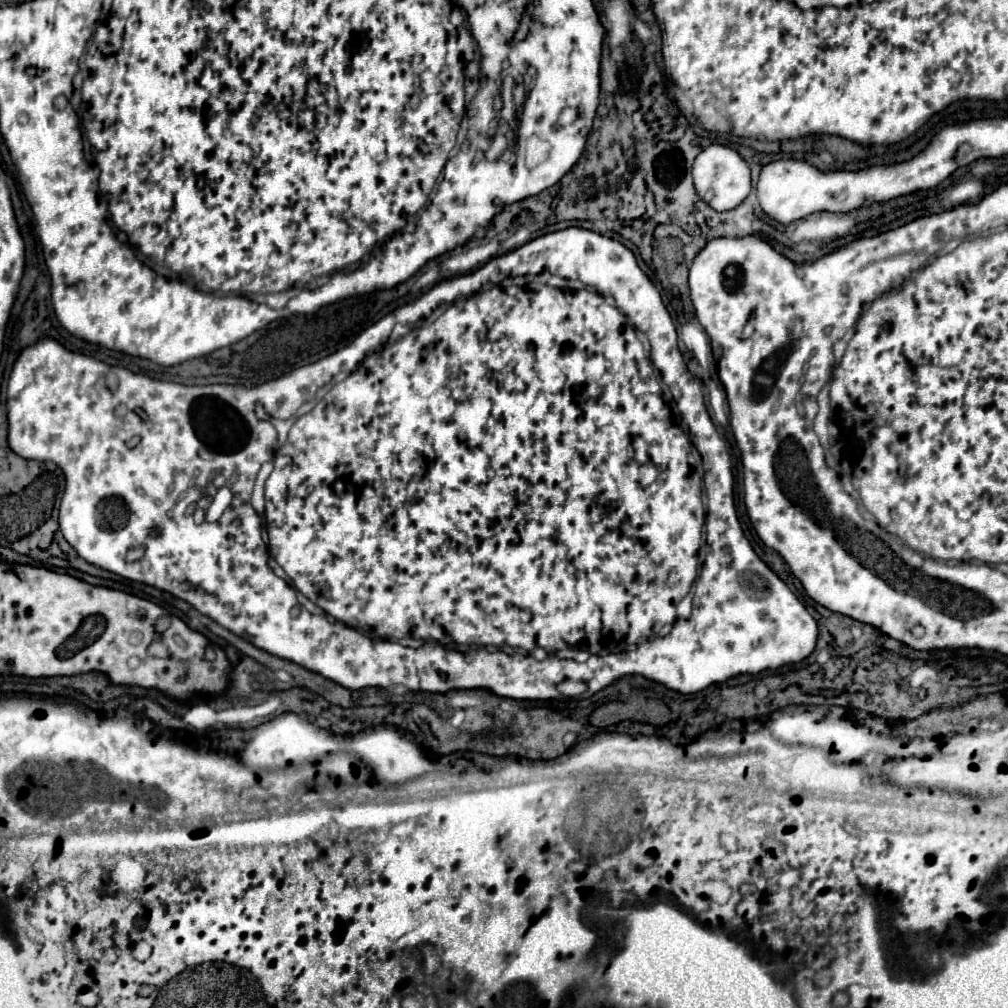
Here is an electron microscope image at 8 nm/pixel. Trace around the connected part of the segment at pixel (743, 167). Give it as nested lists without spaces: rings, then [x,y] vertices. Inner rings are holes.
[[[710,144],[698,154],[698,158],[694,160],[692,176],[694,176],[694,186],[698,196],[718,212],[736,208],[750,194],[750,188],[752,188],[750,168],[746,160],[734,148],[722,146],[722,144]]]

